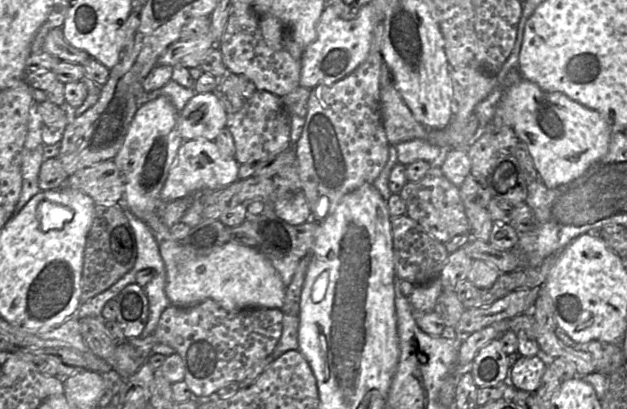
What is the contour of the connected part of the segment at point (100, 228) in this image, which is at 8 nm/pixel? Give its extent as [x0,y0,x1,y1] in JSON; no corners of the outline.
[81,205,136,303]

